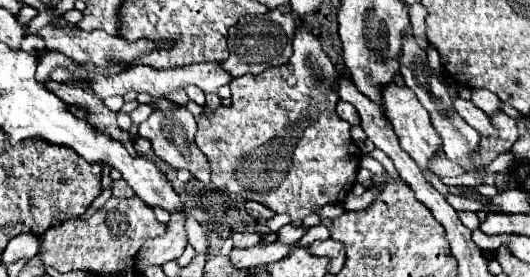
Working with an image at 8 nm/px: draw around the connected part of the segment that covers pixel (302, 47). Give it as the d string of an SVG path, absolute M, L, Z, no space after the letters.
M296 27L294 53L288 63L260 75L236 77L230 83L232 105L218 107L210 115L202 113L198 117L196 145L210 163L212 183L232 199L250 199L276 213L288 213L296 227L318 207L344 203L356 183L362 151L350 137L350 125L336 115L336 103L340 101L334 89L336 79L340 79L340 73L324 53L318 37L306 27Z

